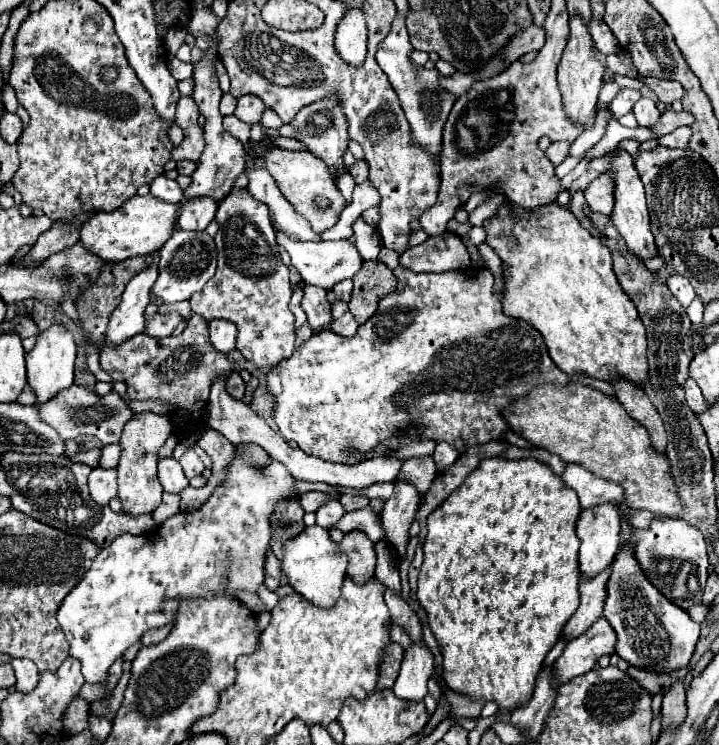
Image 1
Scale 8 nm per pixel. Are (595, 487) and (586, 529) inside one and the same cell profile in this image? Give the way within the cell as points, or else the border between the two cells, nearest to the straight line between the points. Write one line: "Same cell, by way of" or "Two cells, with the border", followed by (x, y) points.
Two cells, with the border (583, 509), (591, 508), (592, 506), (597, 506), (602, 502), (617, 502), (621, 504)

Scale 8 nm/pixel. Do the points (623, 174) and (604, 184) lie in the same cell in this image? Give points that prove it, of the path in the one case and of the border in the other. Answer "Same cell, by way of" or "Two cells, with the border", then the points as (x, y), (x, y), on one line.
Two cells, with the border (609, 171), (611, 171), (611, 173), (614, 173), (614, 180), (616, 185), (615, 192), (613, 193), (613, 211), (611, 211), (609, 215)

